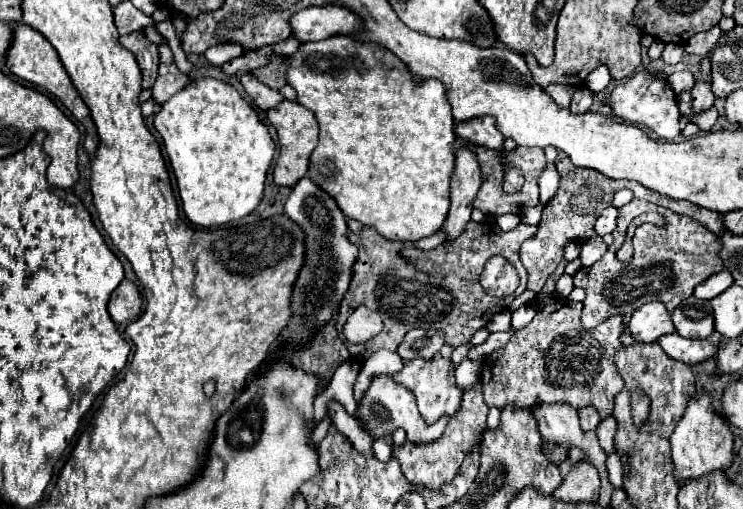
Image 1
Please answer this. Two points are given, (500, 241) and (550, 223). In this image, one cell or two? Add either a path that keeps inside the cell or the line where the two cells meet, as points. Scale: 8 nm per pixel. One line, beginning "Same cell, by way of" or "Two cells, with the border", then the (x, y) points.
Two cells, with the border (525, 288), (528, 274), (520, 259), (521, 244), (537, 233), (538, 225)

